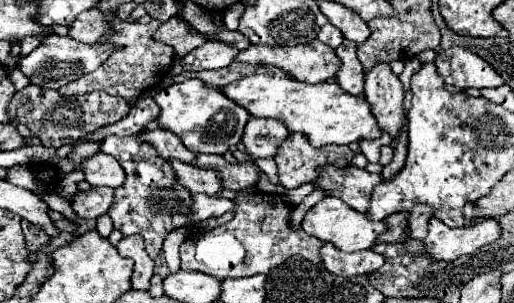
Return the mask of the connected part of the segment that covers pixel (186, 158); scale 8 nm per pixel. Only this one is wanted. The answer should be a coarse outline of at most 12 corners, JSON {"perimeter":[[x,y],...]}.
{"perimeter":[[158,128],[142,132],[166,160],[192,162],[198,152],[188,150],[180,136]]}

